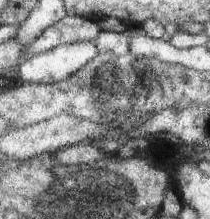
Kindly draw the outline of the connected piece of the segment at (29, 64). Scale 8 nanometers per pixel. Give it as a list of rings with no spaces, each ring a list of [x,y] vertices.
[[[94,41],[59,45],[25,60],[17,71],[17,82],[58,83],[67,80],[100,53]]]

